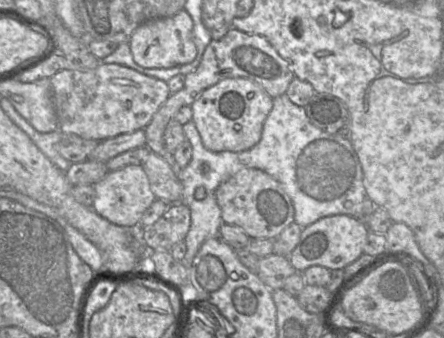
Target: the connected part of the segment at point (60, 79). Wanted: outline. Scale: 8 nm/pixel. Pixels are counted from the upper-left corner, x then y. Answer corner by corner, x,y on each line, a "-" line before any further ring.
100,63
90,70
62,69
49,79
59,131
94,141
144,129
171,94
166,82
119,64

